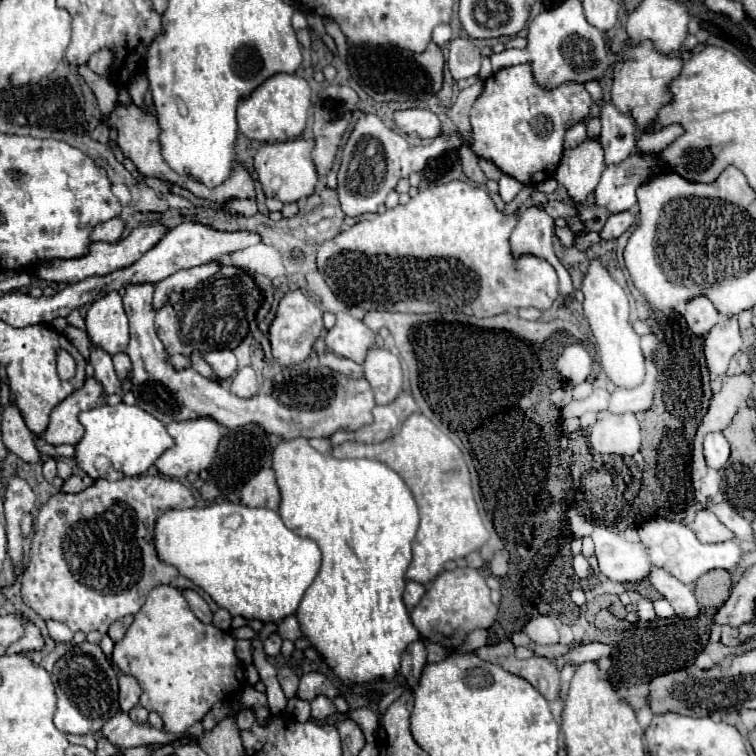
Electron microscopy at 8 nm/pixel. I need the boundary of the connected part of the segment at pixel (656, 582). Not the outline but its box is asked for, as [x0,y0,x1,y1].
[650,570,698,618]

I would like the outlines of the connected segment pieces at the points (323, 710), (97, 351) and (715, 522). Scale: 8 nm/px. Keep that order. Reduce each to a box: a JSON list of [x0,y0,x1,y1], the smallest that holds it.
[[312,696,338,720],[90,344,120,396],[690,512,734,544]]

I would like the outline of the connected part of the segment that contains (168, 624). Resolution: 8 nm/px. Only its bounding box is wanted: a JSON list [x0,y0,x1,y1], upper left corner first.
[112,586,244,734]

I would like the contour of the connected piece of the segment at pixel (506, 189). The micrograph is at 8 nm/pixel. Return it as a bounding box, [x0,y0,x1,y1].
[498,174,522,202]

